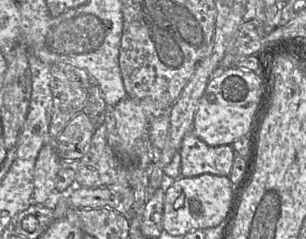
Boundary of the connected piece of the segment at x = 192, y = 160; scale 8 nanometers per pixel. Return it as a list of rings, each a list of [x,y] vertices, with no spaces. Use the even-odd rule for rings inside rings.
[[[191,131],[184,137],[179,154],[184,177],[202,174],[229,177],[236,152],[232,145],[210,146]]]

